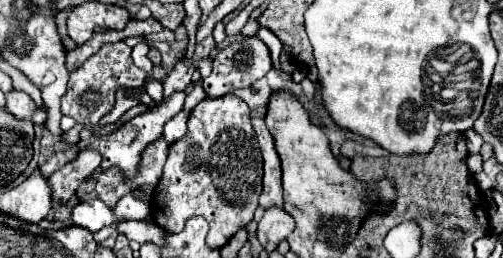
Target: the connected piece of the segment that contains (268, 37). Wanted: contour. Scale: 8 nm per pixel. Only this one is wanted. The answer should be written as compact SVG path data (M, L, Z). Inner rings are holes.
M259 28L259 34L257 34L257 38L259 38L259 40L263 40L263 42L267 44L269 52L271 52L273 68L275 68L275 70L281 70L281 62L279 62L279 56L281 56L281 50L283 50L283 46L281 46L279 38L277 38L277 36L275 36L271 30L267 30L267 28Z

